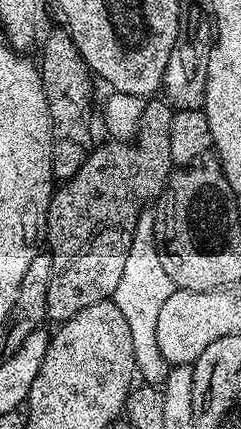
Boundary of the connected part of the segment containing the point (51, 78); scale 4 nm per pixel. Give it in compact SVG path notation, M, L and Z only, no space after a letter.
M65 30L52 33L43 42L40 71L52 126L52 170L55 181L65 182L84 166L96 144L90 133L90 99L94 96L95 81L74 39Z

